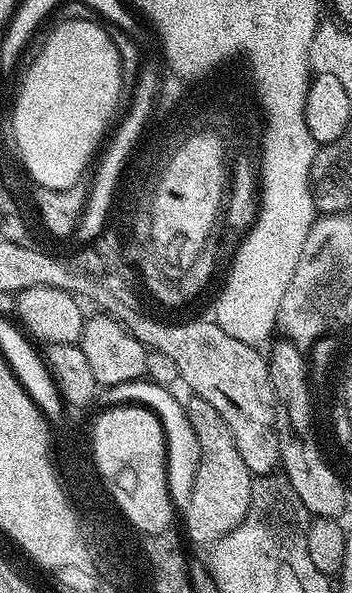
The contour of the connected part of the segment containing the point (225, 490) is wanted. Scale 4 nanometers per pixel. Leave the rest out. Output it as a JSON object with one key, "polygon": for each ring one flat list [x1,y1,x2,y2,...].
{"polygon":[[197,401,188,407,191,430,199,442,199,466,193,474,189,505,183,510,183,532,197,544,212,546,241,524,251,502,251,486,255,479,243,462,243,454,230,443,229,432,213,409]]}

